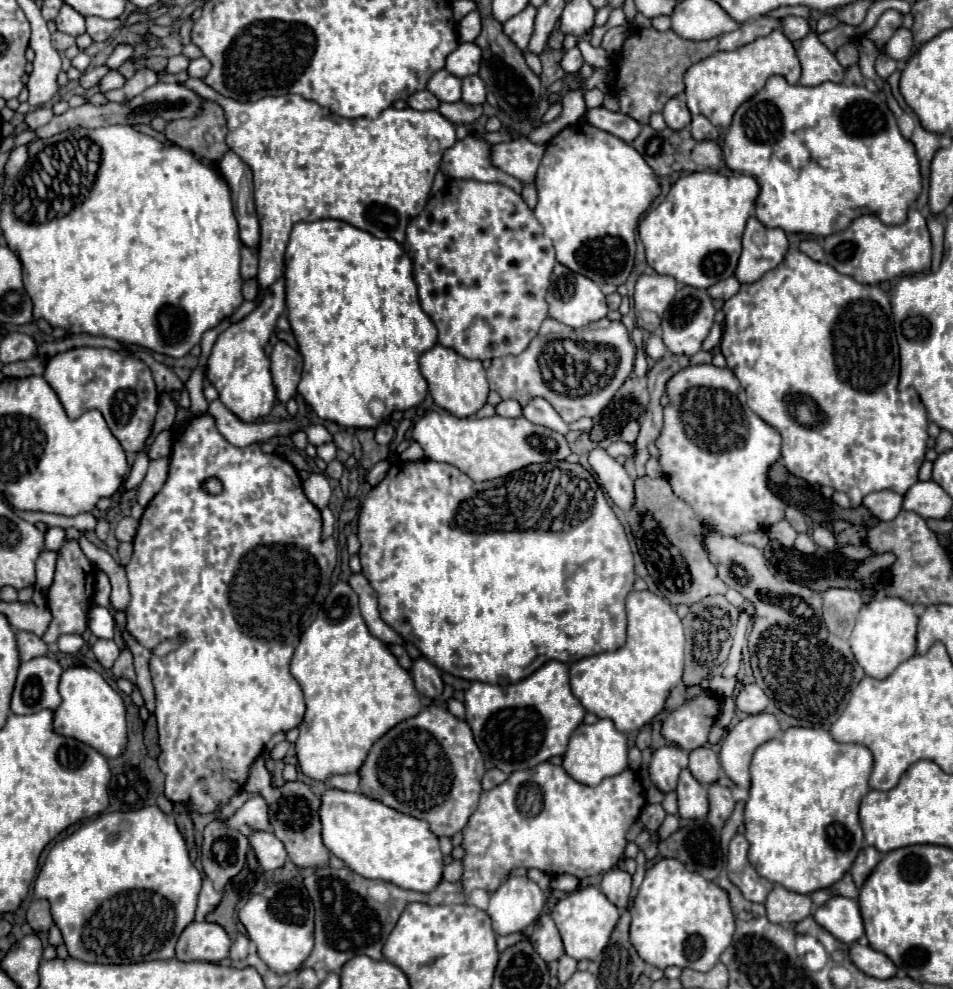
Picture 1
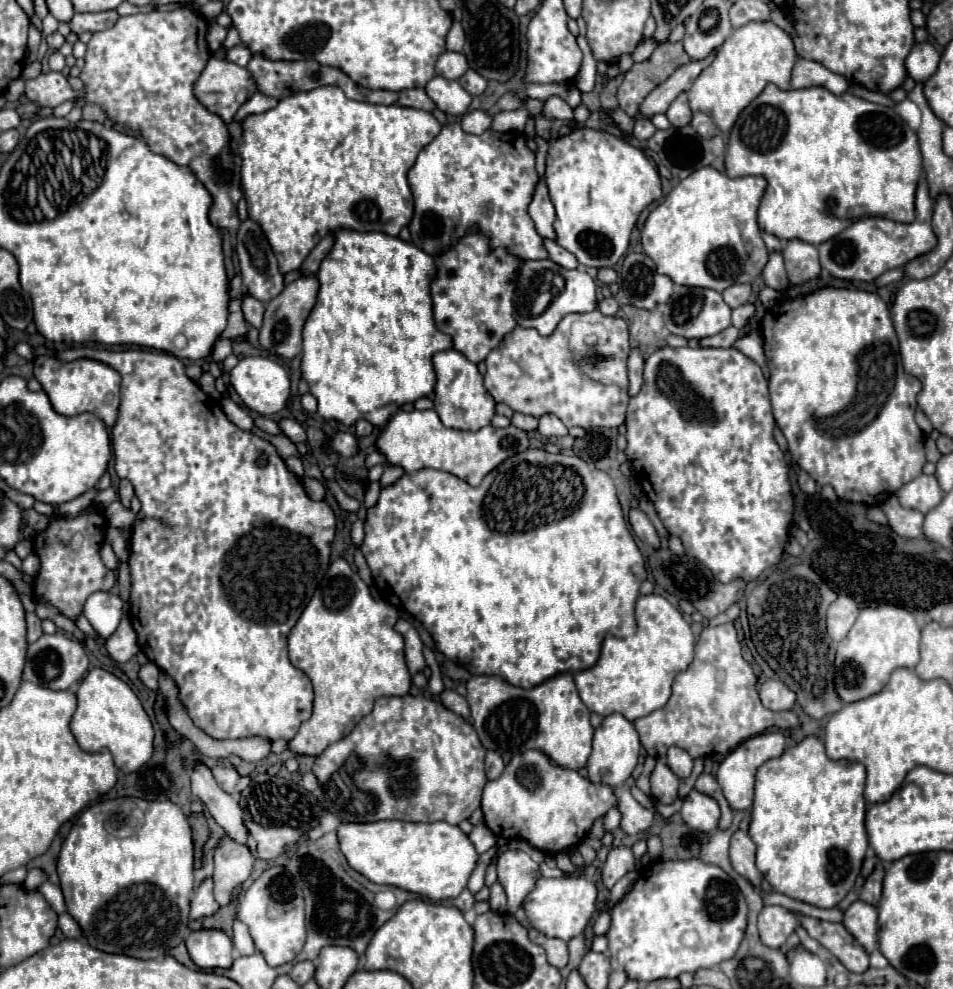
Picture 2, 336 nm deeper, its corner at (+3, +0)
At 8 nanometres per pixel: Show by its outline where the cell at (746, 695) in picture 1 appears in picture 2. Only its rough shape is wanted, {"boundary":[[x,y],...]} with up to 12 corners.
{"boundary":[[777,678],[765,680],[759,694],[769,710],[791,710],[795,692]]}

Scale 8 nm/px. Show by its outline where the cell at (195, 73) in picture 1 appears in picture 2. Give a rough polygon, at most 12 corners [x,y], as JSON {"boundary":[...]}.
{"boundary":[[243,44],[227,52],[227,60],[247,66],[251,50]]}

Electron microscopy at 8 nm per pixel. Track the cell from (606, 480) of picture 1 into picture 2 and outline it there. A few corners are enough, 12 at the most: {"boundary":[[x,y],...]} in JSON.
{"boundary":[[641,510],[629,512],[637,538],[651,548],[661,548],[657,530]]}

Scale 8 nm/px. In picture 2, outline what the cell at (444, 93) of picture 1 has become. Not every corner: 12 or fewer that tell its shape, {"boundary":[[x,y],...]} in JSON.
{"boundary":[[435,76],[427,96],[445,114],[461,116],[471,94],[455,80]]}

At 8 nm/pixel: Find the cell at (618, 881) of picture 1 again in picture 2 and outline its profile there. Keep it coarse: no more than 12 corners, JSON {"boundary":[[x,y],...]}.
{"boundary":[[611,846],[603,884],[613,884],[635,868],[631,846]]}

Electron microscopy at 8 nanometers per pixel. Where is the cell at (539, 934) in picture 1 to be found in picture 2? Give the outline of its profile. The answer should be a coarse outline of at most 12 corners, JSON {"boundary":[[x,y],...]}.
{"boundary":[[535,928],[529,938],[547,952],[555,968],[565,968],[567,942],[549,938]]}

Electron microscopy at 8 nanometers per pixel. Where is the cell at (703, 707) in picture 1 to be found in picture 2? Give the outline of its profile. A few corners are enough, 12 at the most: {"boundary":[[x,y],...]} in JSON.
{"boundary":[[731,622],[703,628],[643,748],[727,754],[793,710],[761,704]]}

